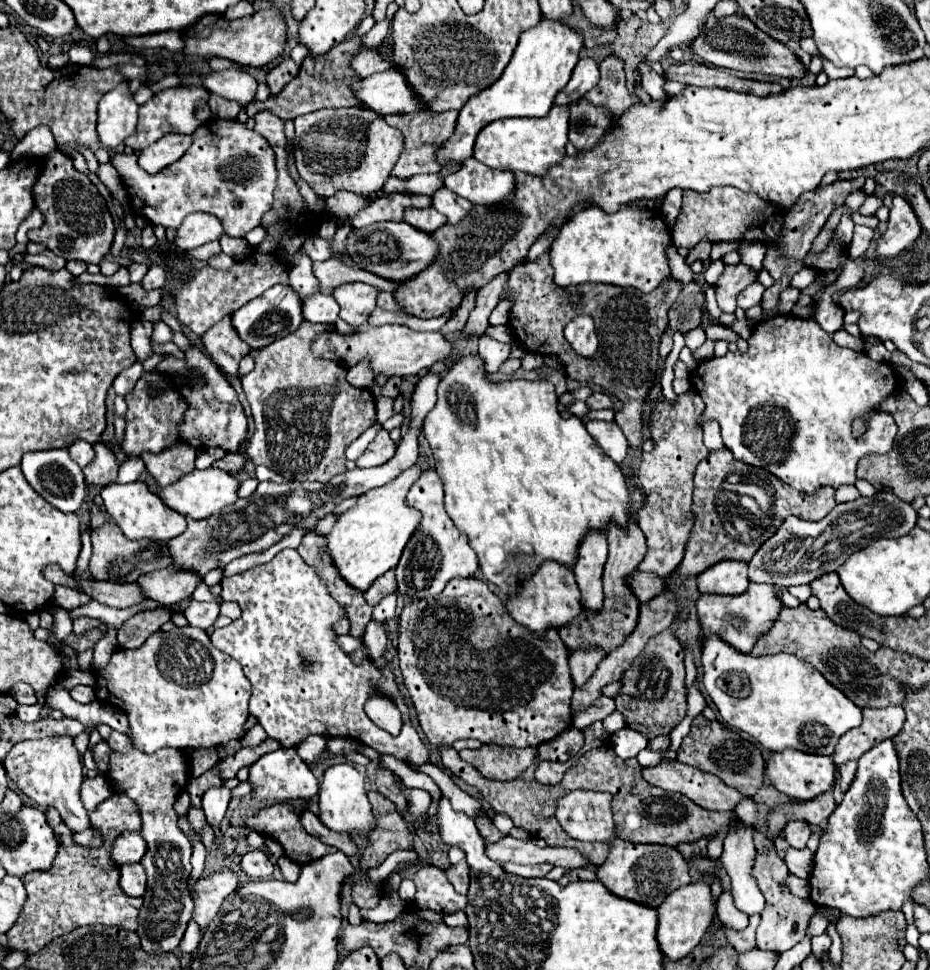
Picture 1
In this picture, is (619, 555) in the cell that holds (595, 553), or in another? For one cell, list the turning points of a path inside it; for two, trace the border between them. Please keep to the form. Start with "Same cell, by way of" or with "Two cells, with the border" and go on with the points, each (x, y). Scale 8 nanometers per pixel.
Two cells, with the border (584, 610), (592, 614), (598, 614), (598, 612), (602, 611), (604, 605), (603, 573), (609, 554), (605, 533)

